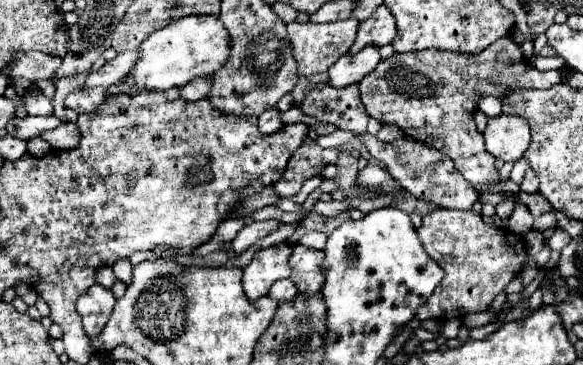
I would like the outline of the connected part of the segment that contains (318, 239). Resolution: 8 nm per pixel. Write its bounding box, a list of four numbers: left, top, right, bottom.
[298,232,326,250]

